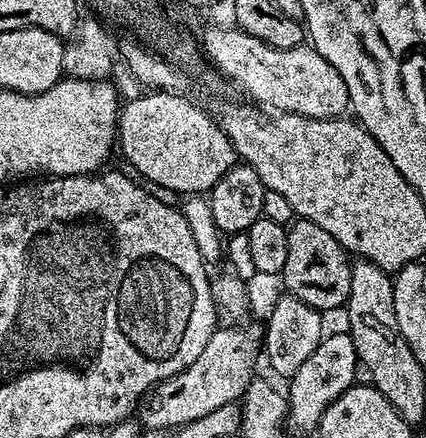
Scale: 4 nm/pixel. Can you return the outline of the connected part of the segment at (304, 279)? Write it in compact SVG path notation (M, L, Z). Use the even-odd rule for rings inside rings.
M303 219L293 220L287 226L288 250L286 254L286 267L282 274L282 280L286 288L287 296L302 299L310 307L327 311L347 306L350 295L350 271L352 261L347 249L343 249L330 235L330 231L322 231L318 223L310 223Z

